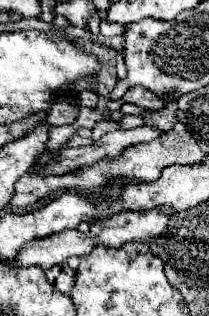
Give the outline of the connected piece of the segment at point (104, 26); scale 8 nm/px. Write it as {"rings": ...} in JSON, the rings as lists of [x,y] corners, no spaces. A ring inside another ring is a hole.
{"rings":[[[101,17],[100,33],[104,37],[122,35],[125,32],[125,30],[125,25],[120,25],[118,23],[108,23],[104,17]]]}

